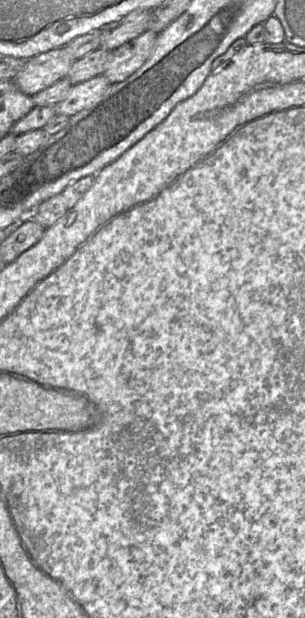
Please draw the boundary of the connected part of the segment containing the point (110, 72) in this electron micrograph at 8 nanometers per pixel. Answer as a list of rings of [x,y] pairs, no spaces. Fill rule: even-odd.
[[[147,30],[111,51],[102,75],[108,79],[110,84],[127,79],[146,62],[157,35],[154,31]]]

